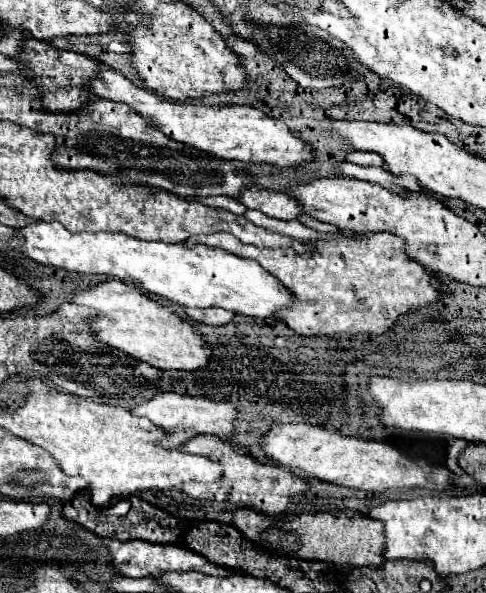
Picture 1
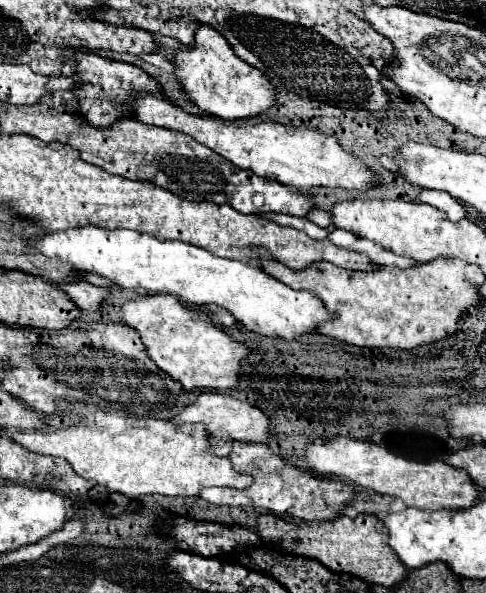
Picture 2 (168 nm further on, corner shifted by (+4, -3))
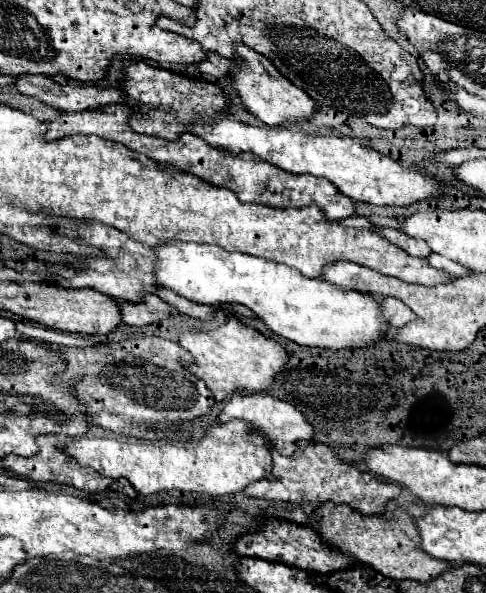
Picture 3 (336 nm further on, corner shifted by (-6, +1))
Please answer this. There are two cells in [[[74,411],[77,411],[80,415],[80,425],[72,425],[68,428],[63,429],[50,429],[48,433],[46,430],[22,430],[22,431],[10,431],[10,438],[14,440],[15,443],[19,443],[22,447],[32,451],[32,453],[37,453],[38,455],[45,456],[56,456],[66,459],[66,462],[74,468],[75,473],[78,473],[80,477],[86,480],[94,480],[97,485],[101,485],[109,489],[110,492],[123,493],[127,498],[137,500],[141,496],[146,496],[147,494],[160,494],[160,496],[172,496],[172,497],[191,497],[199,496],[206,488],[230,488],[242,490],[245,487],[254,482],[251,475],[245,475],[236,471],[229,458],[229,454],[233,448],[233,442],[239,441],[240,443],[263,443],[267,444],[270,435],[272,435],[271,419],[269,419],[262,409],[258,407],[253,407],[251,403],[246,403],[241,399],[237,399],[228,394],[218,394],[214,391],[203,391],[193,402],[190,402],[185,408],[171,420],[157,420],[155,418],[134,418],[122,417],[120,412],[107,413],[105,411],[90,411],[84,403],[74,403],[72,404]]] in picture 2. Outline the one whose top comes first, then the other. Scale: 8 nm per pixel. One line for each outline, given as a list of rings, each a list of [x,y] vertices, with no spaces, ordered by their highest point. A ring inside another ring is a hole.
[[[203,391],[195,401],[190,402],[171,420],[177,424],[185,424],[185,422],[188,424],[205,424],[213,453],[218,456],[229,456],[235,441],[267,444],[270,435],[273,434],[271,419],[264,414],[262,409],[253,407],[251,403],[246,403],[246,401],[231,395],[218,394],[214,391]]]
[[[74,403],[72,404],[72,408],[74,411],[77,411],[78,415],[80,415],[80,425],[72,425],[68,428],[63,429],[50,429],[48,433],[46,430],[22,430],[22,431],[10,431],[10,438],[14,440],[15,443],[19,443],[22,447],[32,451],[32,453],[37,453],[38,455],[45,456],[56,456],[66,459],[66,462],[74,468],[75,473],[78,473],[80,477],[86,480],[94,480],[97,485],[101,485],[109,489],[110,492],[118,492],[123,493],[127,498],[137,500],[141,496],[146,496],[147,494],[160,494],[160,496],[172,496],[172,497],[191,497],[191,496],[199,496],[200,492],[202,492],[206,488],[230,488],[230,489],[238,489],[242,490],[245,487],[254,482],[254,479],[251,478],[251,475],[245,475],[236,471],[231,462],[229,456],[218,456],[213,453],[212,446],[209,442],[208,430],[206,429],[205,424],[197,423],[197,424],[177,424],[172,422],[172,420],[157,420],[155,418],[134,418],[131,417],[122,417],[120,412],[107,413],[105,411],[90,411],[84,403]]]

